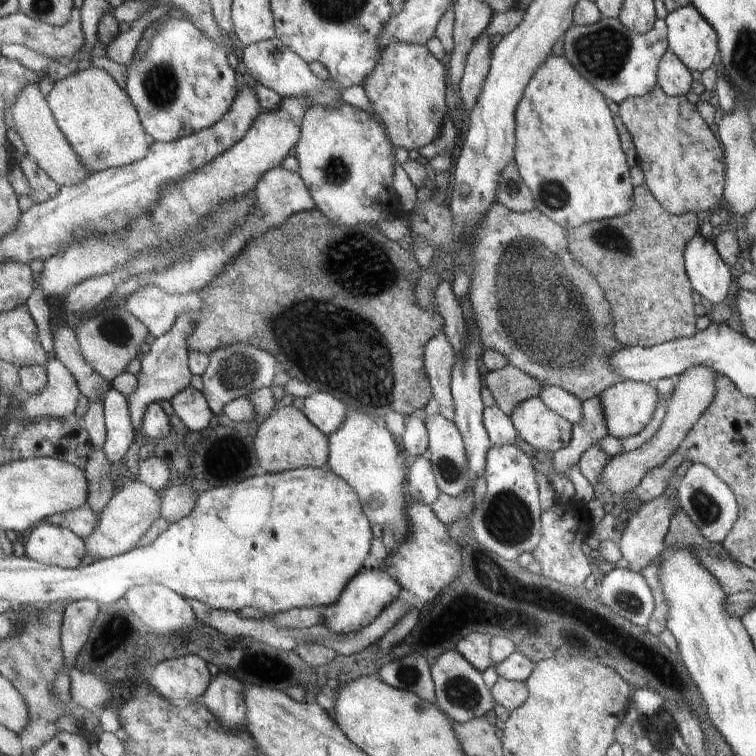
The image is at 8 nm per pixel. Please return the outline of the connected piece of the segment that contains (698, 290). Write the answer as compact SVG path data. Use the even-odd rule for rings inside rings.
M695 233L685 246L683 259L696 296L704 296L712 304L724 302L733 280L730 267L722 260L713 239Z

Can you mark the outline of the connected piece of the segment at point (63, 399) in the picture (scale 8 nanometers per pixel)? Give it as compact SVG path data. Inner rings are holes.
M55 358L47 366L49 370L48 388L39 395L32 395L25 403L17 405L23 423L56 417L68 419L74 415L83 392L78 379L59 359Z

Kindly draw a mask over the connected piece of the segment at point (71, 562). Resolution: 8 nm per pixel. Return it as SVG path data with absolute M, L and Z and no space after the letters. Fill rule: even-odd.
M47 520L33 529L25 548L26 556L65 569L79 569L89 555L87 542L76 531Z

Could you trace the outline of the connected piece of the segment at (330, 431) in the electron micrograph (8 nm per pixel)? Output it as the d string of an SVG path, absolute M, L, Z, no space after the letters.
M316 392L306 398L304 412L330 437L343 428L348 406L332 394Z

